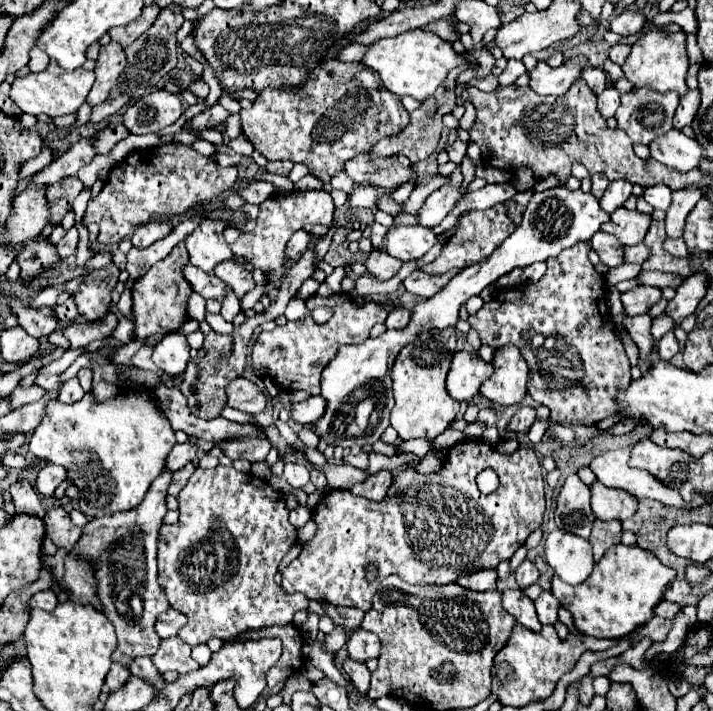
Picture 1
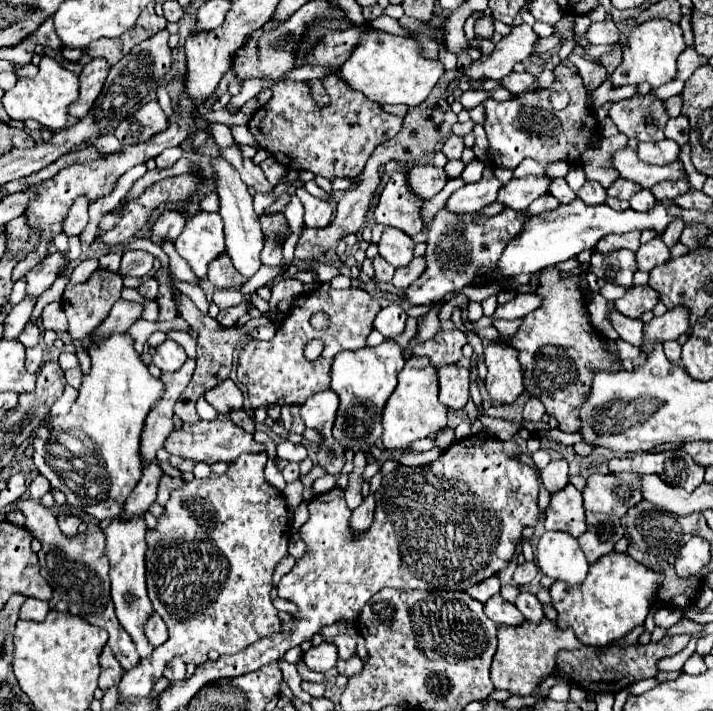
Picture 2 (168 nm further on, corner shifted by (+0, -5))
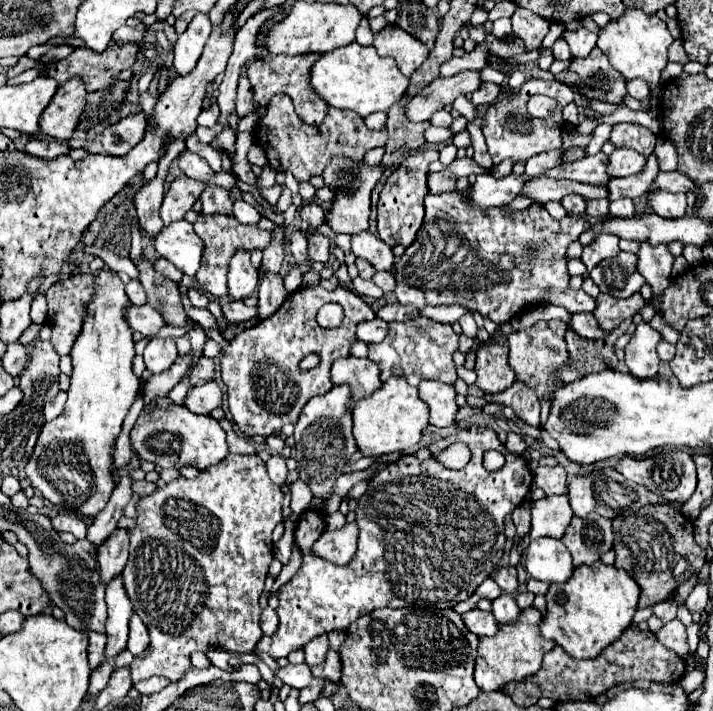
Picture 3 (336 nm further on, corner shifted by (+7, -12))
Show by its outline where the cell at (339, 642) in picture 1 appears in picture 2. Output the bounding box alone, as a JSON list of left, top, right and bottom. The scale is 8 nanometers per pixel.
[303,643,337,673]

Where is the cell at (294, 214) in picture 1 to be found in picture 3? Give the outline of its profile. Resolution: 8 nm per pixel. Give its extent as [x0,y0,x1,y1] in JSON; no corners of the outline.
[300,202,326,230]

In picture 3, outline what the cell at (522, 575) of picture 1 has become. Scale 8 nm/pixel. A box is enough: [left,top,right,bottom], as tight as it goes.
[494,568,518,594]

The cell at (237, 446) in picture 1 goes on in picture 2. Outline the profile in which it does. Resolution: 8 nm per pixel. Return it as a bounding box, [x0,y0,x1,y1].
[165,413,265,463]

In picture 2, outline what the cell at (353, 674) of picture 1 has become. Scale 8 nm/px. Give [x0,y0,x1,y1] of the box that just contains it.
[337,655,363,677]

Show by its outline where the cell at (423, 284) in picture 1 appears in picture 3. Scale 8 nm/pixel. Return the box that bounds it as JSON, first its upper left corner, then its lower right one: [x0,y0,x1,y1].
[394,192,596,324]

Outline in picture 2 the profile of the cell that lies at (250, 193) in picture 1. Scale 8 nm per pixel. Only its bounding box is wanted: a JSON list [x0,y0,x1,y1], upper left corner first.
[211,159,263,277]

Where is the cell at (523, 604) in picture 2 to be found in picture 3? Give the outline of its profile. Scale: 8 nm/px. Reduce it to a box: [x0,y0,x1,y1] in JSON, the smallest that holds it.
[492,594,520,624]

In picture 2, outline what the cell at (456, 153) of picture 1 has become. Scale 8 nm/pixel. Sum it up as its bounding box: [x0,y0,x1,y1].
[443,137,465,161]

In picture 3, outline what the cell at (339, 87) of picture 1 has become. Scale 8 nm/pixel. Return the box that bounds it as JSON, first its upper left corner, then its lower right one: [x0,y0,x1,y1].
[252,94,388,182]

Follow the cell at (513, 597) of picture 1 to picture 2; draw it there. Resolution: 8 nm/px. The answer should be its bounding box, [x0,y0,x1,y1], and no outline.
[483,595,525,625]

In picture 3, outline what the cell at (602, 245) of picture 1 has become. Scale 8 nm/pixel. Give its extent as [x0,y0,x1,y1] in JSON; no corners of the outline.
[588,252,646,298]

